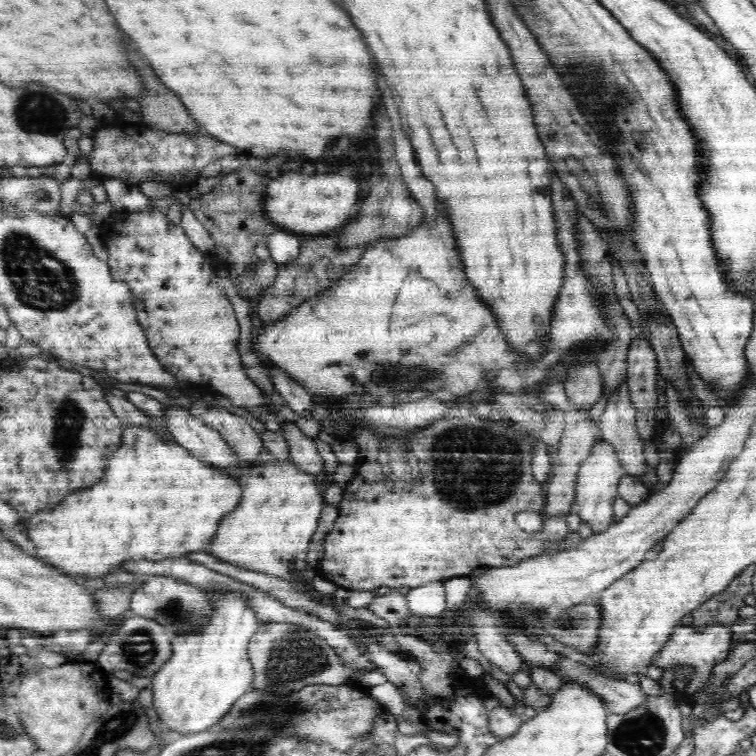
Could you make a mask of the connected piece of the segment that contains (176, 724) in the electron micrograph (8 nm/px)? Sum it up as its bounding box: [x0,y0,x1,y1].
[151,593,261,733]

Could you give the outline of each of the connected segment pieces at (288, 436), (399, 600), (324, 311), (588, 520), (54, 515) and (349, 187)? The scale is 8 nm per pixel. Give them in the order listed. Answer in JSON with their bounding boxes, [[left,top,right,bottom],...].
[[280,419,324,475],[366,590,412,627],[252,208,532,402],[575,440,625,533],[25,422,241,581],[264,168,358,234]]

